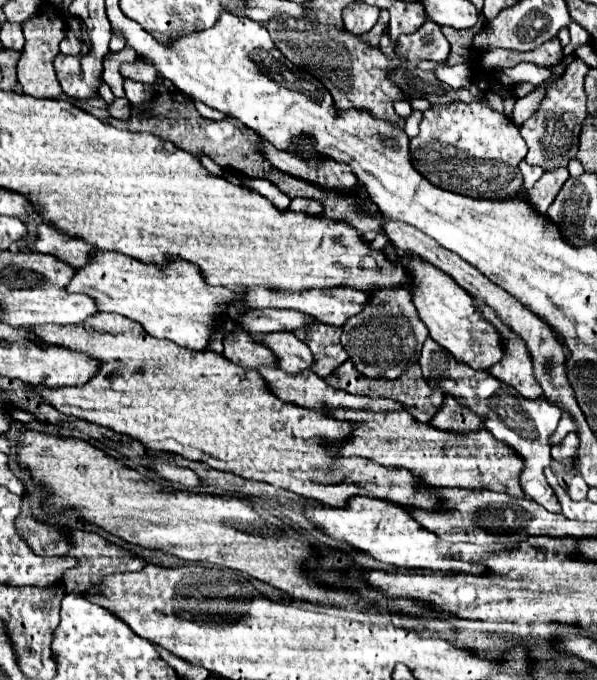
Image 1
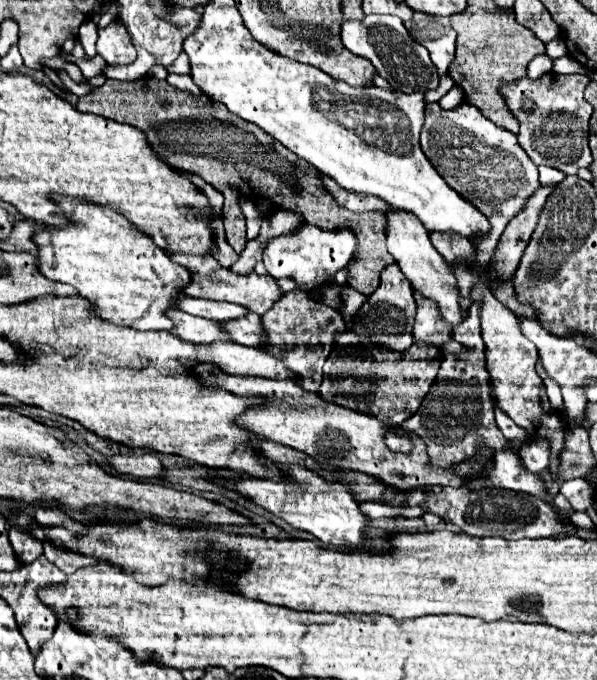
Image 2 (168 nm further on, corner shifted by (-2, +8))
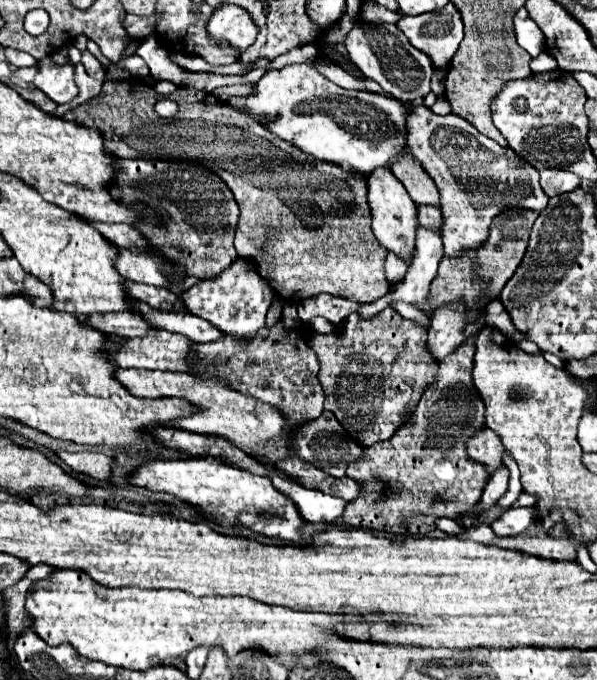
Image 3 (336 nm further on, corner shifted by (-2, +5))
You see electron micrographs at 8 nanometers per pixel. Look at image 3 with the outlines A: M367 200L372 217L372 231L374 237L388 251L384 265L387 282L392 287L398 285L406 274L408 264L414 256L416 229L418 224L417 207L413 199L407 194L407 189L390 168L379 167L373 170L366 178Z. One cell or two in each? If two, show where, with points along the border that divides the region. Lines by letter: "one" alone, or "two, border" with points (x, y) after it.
A: two, border (388, 252), (391, 251), (398, 254), (407, 264)

